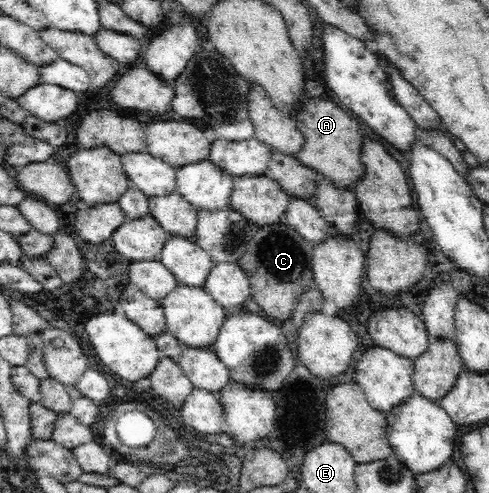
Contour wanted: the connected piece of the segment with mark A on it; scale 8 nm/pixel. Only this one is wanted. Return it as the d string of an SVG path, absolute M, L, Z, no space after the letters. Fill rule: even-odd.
M319 98L305 102L297 116L292 117L297 118L297 128L304 136L303 148L295 157L320 175L326 176L339 188L351 189L364 172L361 161L364 134L361 134L359 124L351 116L347 116L347 112L343 112L337 104Z

